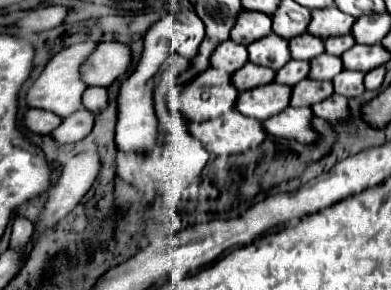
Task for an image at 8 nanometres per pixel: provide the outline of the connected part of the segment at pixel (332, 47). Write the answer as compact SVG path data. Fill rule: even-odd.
M346 34L346 36L334 36L334 38L326 38L326 52L334 54L334 56L342 56L346 50L350 50L354 46L354 36Z

